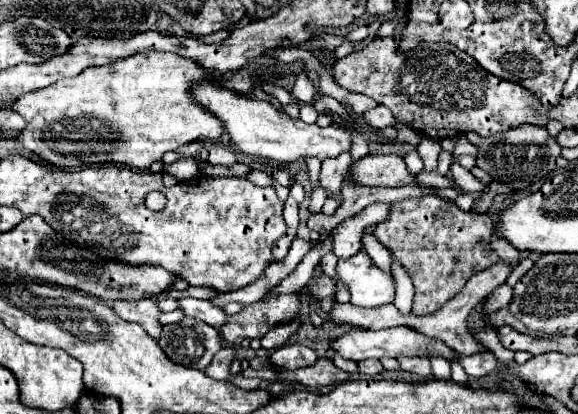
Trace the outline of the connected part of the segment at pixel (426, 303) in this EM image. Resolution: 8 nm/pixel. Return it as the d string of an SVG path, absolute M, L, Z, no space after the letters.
M426 195L390 203L388 221L374 227L374 237L388 247L410 273L416 287L412 313L428 315L456 297L474 273L500 261L490 247L492 229L494 221L490 215L464 213L452 201L444 201L438 195Z

